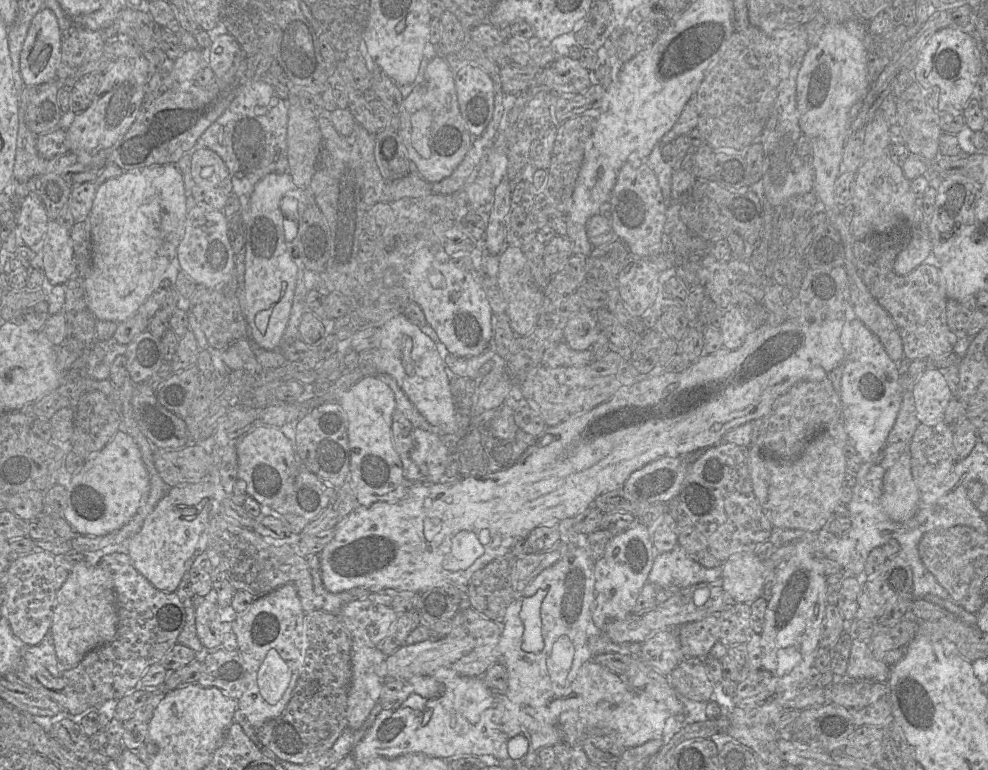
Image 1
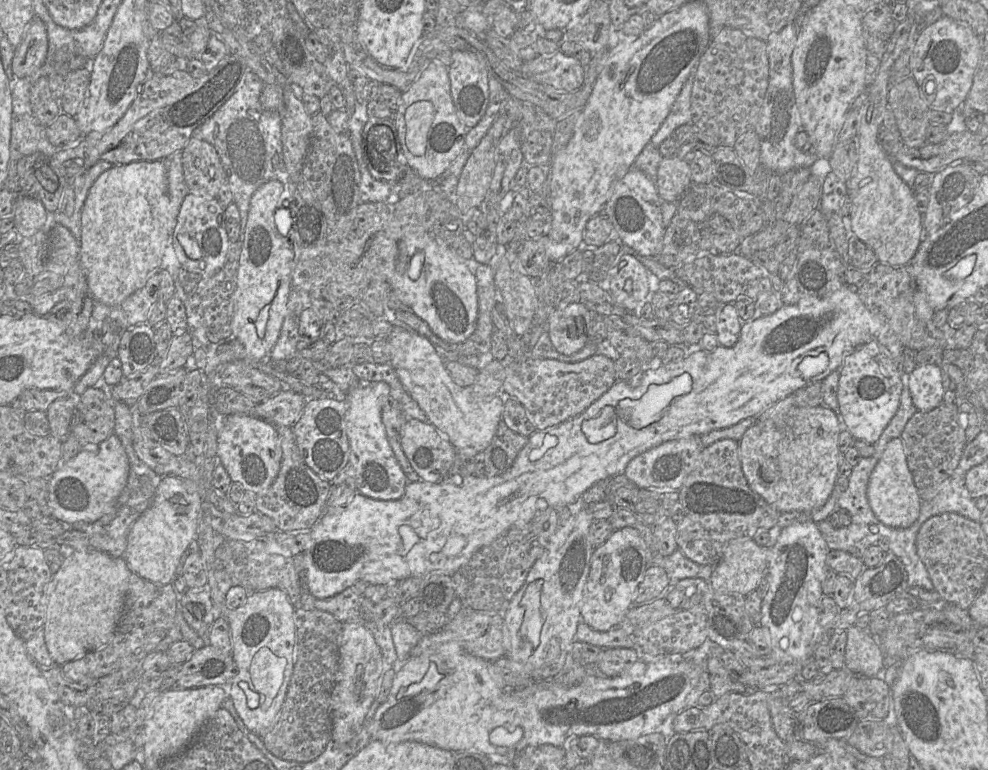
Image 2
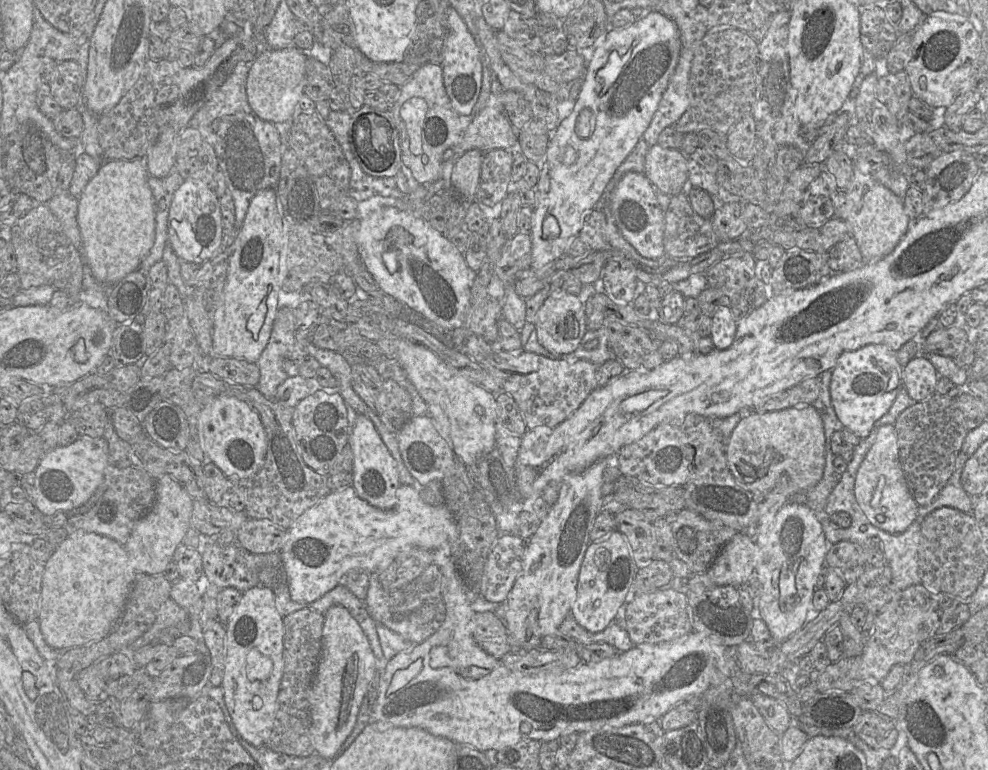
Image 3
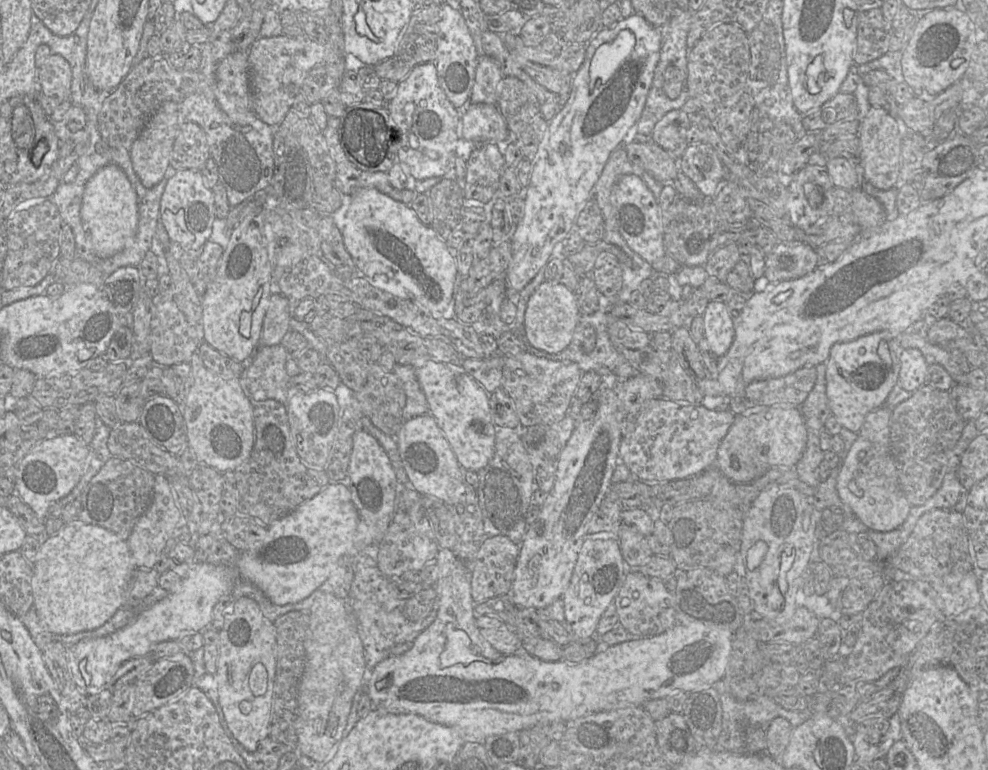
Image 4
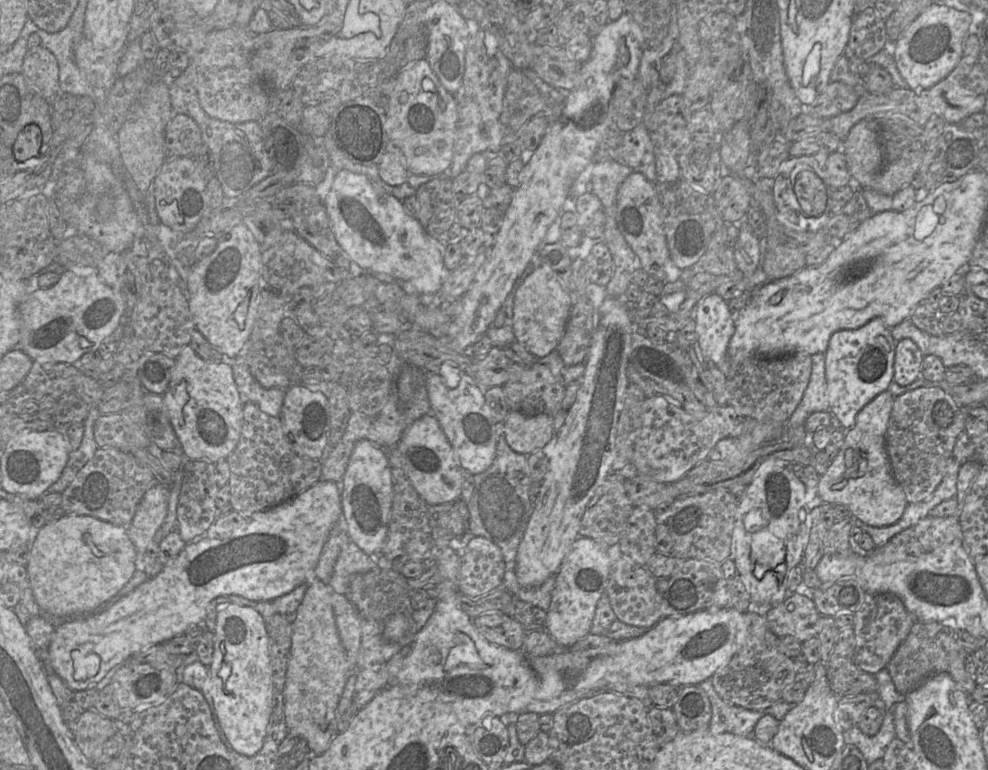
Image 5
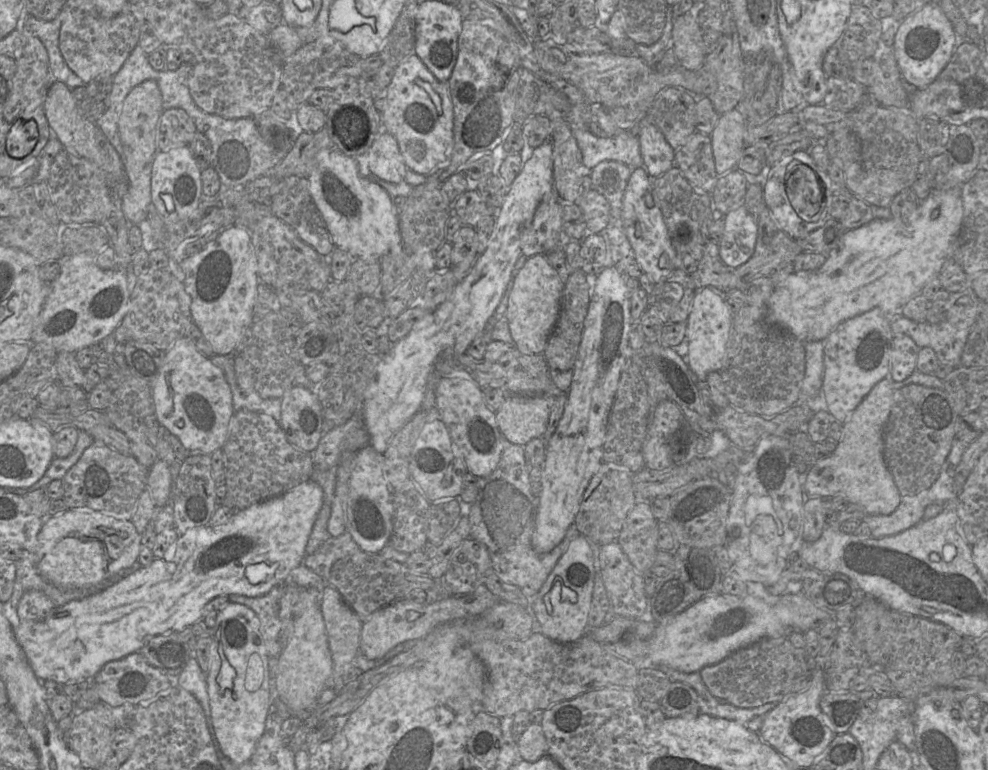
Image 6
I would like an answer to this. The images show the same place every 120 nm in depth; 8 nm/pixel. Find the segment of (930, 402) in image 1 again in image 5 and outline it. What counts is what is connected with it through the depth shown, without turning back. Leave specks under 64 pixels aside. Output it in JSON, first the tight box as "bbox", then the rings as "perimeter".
{"bbox":[893,338,924,386],"perimeter":[[[908,338],[897,342],[894,360],[893,381],[907,386],[921,376],[924,355],[919,347]]]}

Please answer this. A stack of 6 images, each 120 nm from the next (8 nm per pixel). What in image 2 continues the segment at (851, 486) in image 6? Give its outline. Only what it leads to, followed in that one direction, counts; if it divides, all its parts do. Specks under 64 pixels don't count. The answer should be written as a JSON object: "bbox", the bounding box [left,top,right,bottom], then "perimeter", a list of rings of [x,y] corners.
{"bbox":[867,438,922,529],"perimeter":[[[893,438],[887,443],[871,473],[867,496],[873,513],[885,526],[906,529],[917,521],[922,500],[908,469],[903,442],[900,438]]]}

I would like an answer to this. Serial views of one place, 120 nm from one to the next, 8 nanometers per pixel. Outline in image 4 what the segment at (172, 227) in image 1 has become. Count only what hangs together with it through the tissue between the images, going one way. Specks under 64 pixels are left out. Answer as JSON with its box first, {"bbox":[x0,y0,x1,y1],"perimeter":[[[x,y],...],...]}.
{"bbox":[81,164,138,258],"perimeter":[[[111,164],[99,169],[85,185],[81,219],[95,253],[109,258],[122,251],[135,236],[138,228],[138,198],[124,171]]]}

